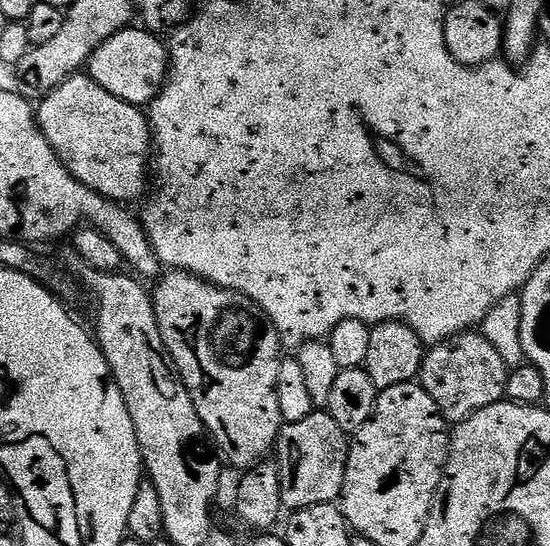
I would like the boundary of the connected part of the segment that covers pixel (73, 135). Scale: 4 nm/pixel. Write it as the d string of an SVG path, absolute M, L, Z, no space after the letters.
M81 73L39 100L36 121L54 153L82 185L121 205L145 198L154 144L148 116L141 108L106 93L102 85Z

